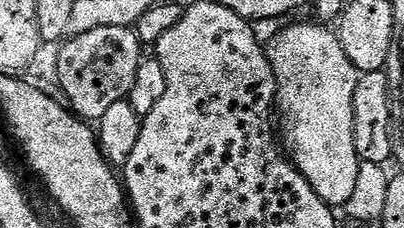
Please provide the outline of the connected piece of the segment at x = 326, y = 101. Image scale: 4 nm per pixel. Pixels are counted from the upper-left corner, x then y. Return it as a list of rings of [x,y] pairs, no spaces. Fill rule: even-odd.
[[[298,23],[295,27],[284,28],[271,43],[268,43],[266,56],[270,58],[274,80],[278,86],[276,111],[279,116],[282,114],[280,135],[288,148],[289,158],[323,201],[329,203],[331,208],[342,209],[354,192],[360,162],[356,153],[352,113],[352,97],[356,97],[360,72],[354,68],[352,61],[348,61],[348,53],[344,53],[337,34],[331,28],[330,31],[326,28],[329,26],[318,26],[322,27]]]

